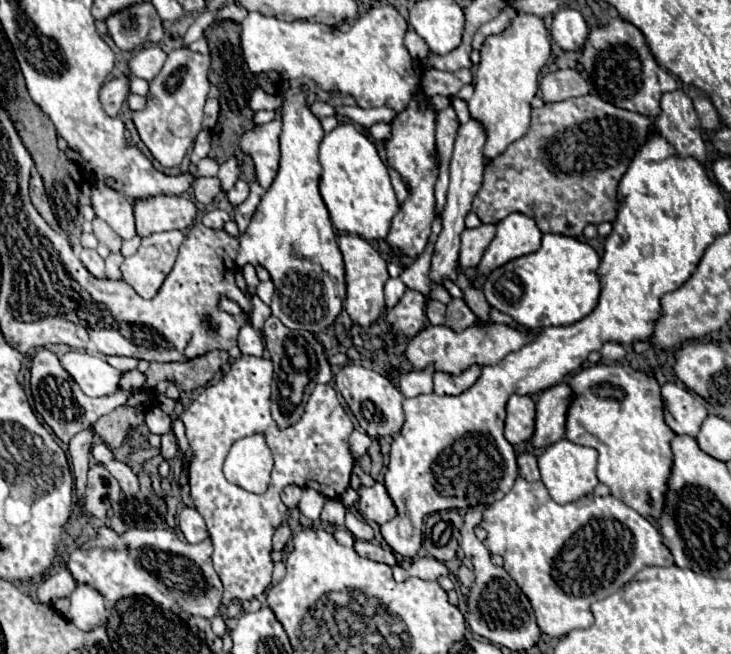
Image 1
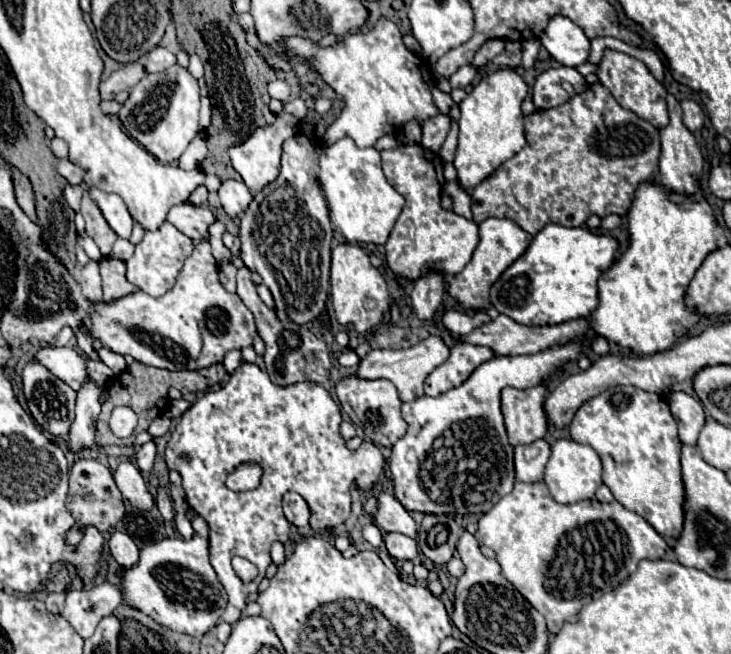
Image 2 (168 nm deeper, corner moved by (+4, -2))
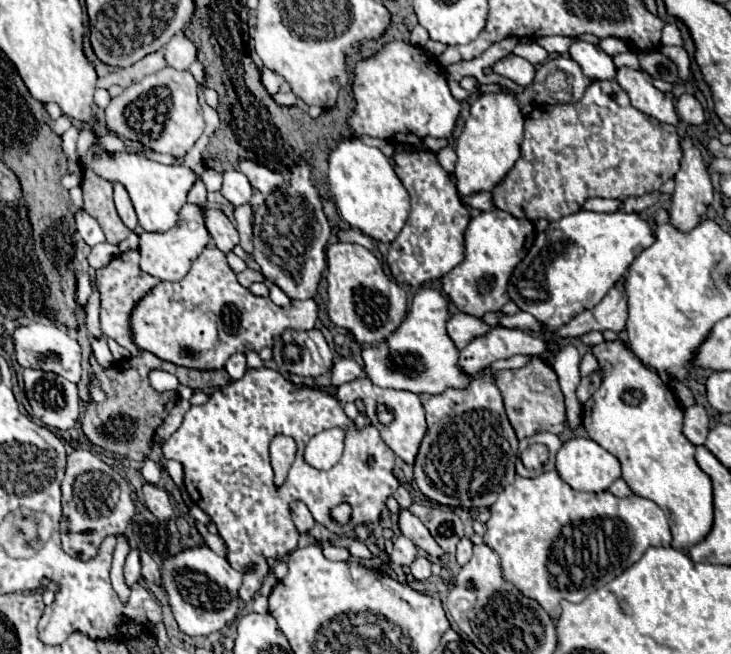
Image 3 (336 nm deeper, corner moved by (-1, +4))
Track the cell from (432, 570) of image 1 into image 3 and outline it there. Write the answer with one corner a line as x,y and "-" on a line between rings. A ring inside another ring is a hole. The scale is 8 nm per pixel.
418,556
412,566
410,566
410,572
416,580
428,580
430,578
430,560
426,556

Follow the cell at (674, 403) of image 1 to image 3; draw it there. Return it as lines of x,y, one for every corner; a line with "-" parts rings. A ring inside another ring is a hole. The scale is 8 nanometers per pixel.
694,404
690,408
684,408
684,436
694,444
704,444
708,436
708,414
702,406

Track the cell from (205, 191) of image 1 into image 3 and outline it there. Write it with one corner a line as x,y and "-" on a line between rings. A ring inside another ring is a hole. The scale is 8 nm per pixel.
196,180
192,190
188,192
188,202
190,204
198,204
198,206
204,206
206,204
206,186
202,180

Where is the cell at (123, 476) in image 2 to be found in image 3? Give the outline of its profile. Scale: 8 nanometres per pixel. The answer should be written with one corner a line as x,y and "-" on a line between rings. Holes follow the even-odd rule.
144,484
142,488
144,492
144,502
148,506
148,510
162,522
174,518
174,510
172,510
172,504
170,504
170,498
166,494
166,490
158,488
158,486
152,486
152,484

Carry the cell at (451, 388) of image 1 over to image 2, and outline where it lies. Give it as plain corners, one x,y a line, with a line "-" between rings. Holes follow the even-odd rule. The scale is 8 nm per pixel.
459,342
451,348
449,358
433,370
425,380
425,394
427,396
439,396
447,390
453,390
461,386
471,372
493,358
493,352
483,346
473,346
467,342

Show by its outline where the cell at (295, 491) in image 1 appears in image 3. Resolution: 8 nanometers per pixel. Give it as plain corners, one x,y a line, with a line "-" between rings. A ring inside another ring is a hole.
292,502
292,504
290,504
290,510
292,510
292,520
294,520
294,524
296,524
296,530
298,530
300,534
308,532
308,530
314,526
314,518
312,518
312,514
310,514
310,510
306,508
304,502

